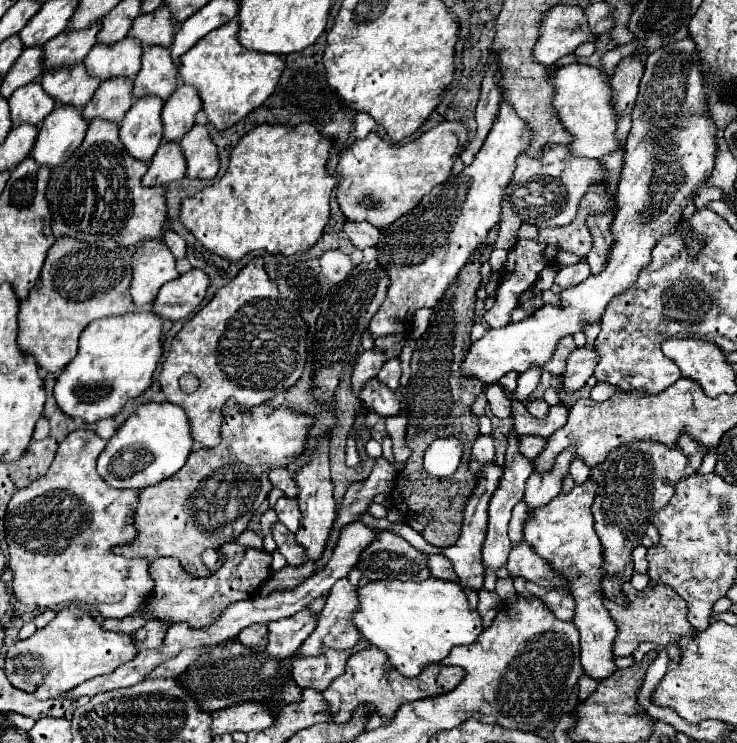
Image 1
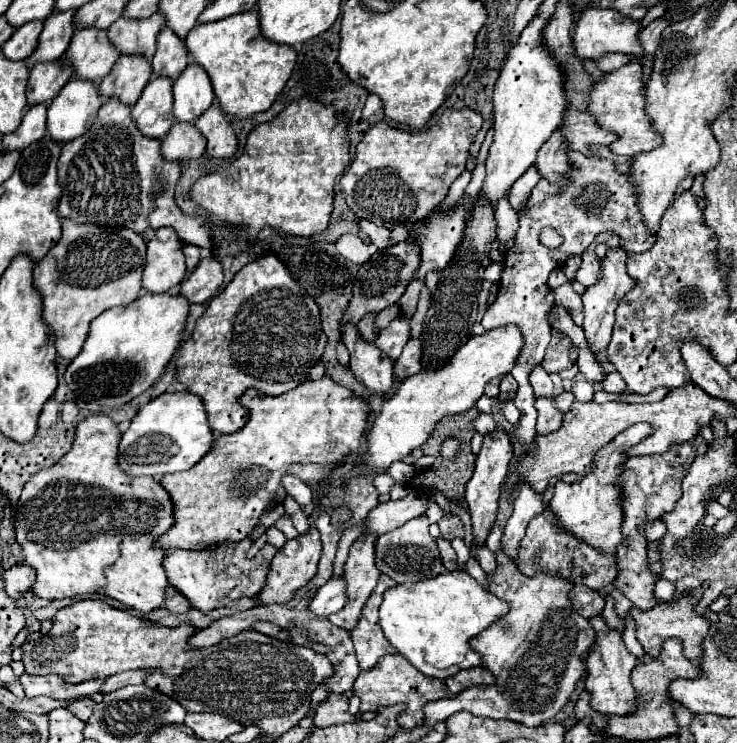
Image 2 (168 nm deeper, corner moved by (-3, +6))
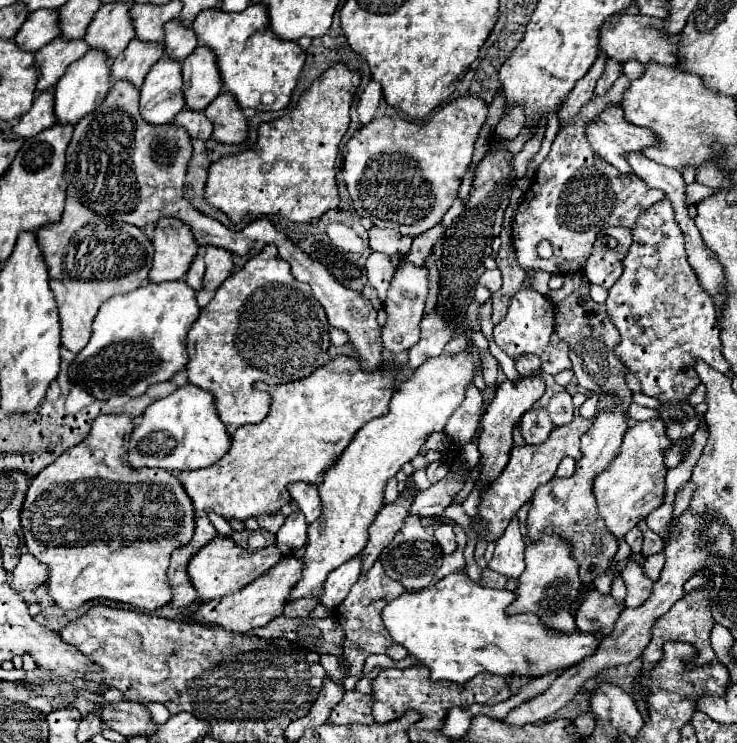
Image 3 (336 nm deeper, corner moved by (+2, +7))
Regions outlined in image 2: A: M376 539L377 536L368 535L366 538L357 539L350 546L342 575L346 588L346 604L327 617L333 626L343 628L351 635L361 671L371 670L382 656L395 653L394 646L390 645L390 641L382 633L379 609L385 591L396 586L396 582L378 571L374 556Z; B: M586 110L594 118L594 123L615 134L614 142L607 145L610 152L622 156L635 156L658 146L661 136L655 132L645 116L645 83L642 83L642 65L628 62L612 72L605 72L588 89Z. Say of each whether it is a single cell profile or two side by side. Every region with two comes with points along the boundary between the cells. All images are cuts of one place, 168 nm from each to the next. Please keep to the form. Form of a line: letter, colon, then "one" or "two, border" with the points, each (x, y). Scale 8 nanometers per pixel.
A: two, border (381, 575), (377, 578), (373, 590), (361, 609), (361, 616), (349, 633)
B: one

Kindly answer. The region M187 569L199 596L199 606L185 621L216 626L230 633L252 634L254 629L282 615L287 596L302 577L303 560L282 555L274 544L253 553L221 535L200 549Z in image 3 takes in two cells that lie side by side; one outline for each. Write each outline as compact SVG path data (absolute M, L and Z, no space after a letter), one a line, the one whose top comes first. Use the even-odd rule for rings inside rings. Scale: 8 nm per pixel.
M221 535L200 549L196 556L190 559L187 569L189 578L197 590L199 601L204 602L215 597L236 593L247 583L255 581L266 571L272 569L283 557L284 555L274 544L253 553L235 545L229 536Z
M284 556L277 565L266 571L255 581L250 581L236 593L199 601L198 609L186 618L190 624L216 626L230 633L250 633L264 627L275 617L280 617L287 604L287 596L302 577L303 560L295 556Z

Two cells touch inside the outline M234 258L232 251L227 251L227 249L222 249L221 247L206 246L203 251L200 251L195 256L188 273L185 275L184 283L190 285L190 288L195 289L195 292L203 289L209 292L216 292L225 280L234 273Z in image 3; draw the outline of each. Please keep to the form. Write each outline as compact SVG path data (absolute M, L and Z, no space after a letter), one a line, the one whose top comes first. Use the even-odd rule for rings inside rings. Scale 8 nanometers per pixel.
M206 246L203 249L206 265L203 286L205 291L216 292L234 272L234 254L221 247Z
M200 251L199 254L195 256L193 263L191 263L190 269L185 275L184 283L190 285L190 288L195 289L195 292L203 290L205 271L204 254L203 251Z

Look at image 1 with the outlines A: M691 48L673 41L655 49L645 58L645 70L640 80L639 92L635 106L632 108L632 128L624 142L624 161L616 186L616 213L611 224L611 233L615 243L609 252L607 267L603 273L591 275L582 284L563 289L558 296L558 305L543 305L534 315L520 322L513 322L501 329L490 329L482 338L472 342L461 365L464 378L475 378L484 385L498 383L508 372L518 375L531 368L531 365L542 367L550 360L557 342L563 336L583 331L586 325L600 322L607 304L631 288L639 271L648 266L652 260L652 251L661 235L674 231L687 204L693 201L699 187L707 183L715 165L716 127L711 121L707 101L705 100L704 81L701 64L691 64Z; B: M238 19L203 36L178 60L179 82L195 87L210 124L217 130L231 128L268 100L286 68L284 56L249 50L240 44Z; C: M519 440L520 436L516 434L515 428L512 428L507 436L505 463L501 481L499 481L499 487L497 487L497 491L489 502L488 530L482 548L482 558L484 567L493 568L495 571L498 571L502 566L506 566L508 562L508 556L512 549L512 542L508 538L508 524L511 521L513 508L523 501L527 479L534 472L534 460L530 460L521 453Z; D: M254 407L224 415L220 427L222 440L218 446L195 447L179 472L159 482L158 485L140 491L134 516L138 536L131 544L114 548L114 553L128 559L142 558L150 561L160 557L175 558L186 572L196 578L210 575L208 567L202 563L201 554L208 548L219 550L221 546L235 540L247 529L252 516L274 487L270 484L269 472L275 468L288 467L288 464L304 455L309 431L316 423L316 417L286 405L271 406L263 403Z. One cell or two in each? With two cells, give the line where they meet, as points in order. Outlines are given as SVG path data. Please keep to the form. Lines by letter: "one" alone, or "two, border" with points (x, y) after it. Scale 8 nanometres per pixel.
A: one
B: one
C: one
D: one

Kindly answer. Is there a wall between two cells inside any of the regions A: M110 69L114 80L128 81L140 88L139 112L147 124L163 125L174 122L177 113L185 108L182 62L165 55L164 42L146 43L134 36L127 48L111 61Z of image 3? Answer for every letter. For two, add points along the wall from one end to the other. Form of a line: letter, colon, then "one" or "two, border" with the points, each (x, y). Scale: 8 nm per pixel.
A: two, border (165, 55), (144, 76), (140, 88)

